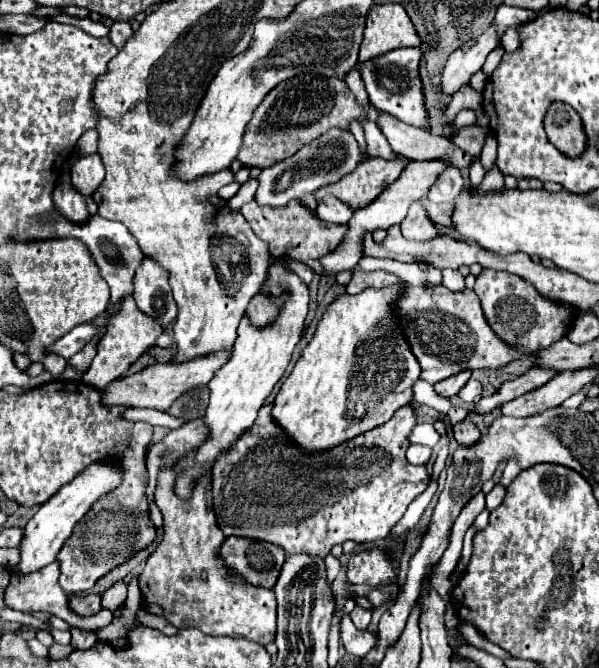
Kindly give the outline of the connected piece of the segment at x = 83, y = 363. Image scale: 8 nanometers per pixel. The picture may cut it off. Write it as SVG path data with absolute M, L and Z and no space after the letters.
M89 343L81 353L77 353L75 357L71 357L69 361L71 361L71 365L75 365L77 369L89 369L89 363L91 363L95 351L97 351L97 343Z

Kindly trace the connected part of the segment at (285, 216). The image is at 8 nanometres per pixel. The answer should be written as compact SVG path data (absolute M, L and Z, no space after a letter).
M251 201L241 207L241 213L251 223L253 233L265 243L269 243L269 251L273 257L289 255L291 259L307 263L319 275L323 275L323 265L319 265L319 257L333 253L341 245L343 233L347 231L347 225L319 221L317 217L313 217L313 211L301 205L299 201L291 201L283 209L269 209L269 207L259 205L257 201Z

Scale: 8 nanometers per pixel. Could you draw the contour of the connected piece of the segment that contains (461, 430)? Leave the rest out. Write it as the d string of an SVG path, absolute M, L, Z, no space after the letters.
M463 419L463 421L453 425L453 437L459 445L473 445L479 441L481 431L471 419Z

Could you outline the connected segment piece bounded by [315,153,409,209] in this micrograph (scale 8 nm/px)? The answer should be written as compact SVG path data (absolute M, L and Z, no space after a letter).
M395 153L395 159L367 157L345 179L317 190L317 201L325 195L335 195L341 201L349 203L353 209L359 209L373 201L389 183L393 183L407 167L407 163L407 157L399 157L399 153Z

